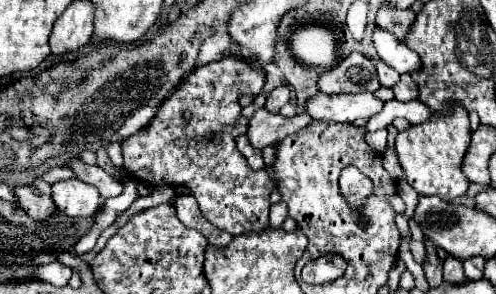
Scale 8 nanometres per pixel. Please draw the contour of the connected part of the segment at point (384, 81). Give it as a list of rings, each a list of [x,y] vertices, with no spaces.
[[[379,63],[377,65],[377,73],[379,73],[379,81],[383,87],[395,87],[399,83],[399,75],[397,71],[389,69],[385,63]]]

